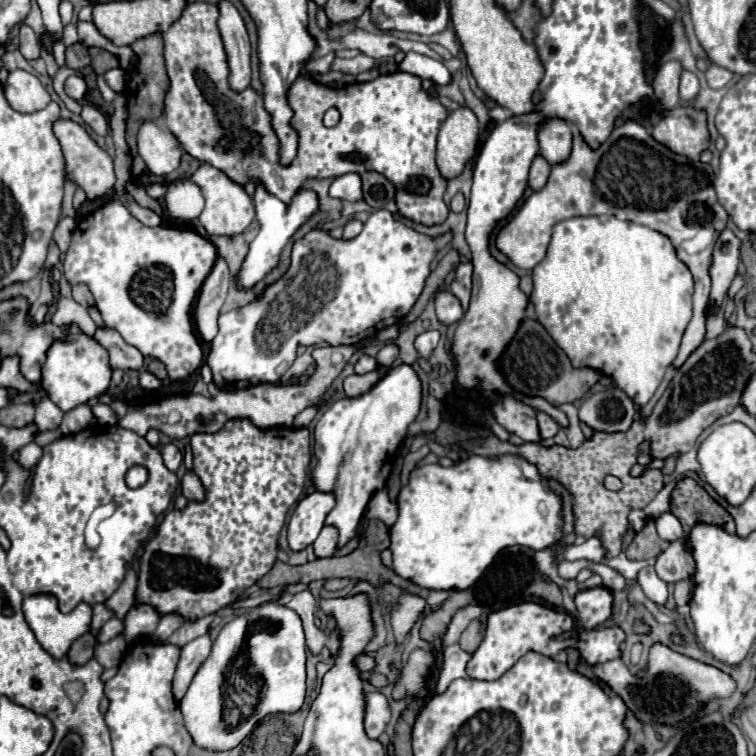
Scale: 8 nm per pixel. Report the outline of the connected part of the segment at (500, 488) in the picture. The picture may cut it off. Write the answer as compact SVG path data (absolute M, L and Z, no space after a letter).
M472 455L466 461L460 461L456 467L442 467L438 463L434 465L424 465L424 467L416 467L410 473L410 481L406 487L402 487L400 495L398 495L398 519L396 523L390 527L390 549L394 555L394 571L404 577L414 581L420 587L426 589L466 589L470 585L476 583L476 579L486 571L486 567L492 563L492 559L496 557L498 551L502 551L504 547L510 545L526 545L532 549L544 549L556 541L560 541L562 535L562 515L560 515L560 497L554 495L552 491L548 491L542 483L542 477L538 475L538 469L534 465L530 465L524 457L520 455L504 455L502 459L488 459L488 457L480 457L480 455Z

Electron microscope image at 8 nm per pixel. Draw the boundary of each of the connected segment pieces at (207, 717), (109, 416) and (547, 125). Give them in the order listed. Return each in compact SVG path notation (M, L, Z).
M266 603L250 613L234 617L216 637L210 657L194 675L186 695L180 701L180 711L186 729L194 743L212 751L226 751L236 747L268 713L294 713L302 707L306 695L306 643L300 617L276 603Z
M90 399L88 401L90 405L92 405L92 411L94 411L94 415L98 417L98 423L108 423L108 425L114 425L114 423L118 423L118 419L116 419L116 413L108 407L108 405L102 405L102 403L98 403L98 399Z
M560 117L546 119L538 129L540 153L548 163L560 163L570 155L572 149L572 129Z

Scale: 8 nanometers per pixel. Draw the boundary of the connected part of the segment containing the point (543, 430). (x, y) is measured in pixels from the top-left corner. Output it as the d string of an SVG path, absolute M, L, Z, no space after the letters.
M538 411L538 425L540 425L540 437L554 437L556 433L558 433L558 423L550 417L550 415L546 415L546 413L542 413L542 411Z

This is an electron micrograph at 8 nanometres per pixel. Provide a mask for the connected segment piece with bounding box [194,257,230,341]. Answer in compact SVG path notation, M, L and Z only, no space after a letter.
M222 257L216 259L210 275L206 277L200 295L198 295L198 303L196 303L196 329L202 341L212 341L214 335L218 333L218 313L220 307L226 299L228 293L228 285L230 285L230 273L228 273L228 265Z

